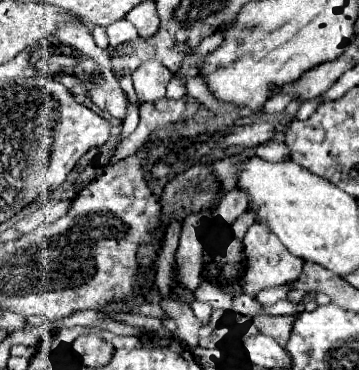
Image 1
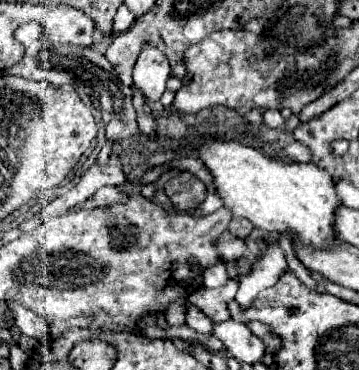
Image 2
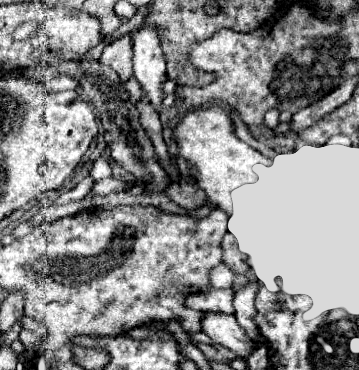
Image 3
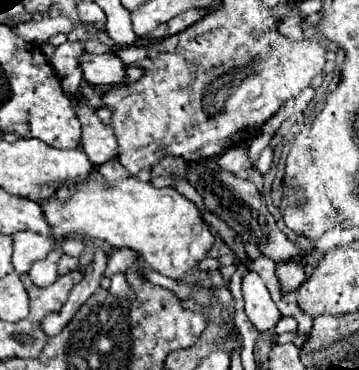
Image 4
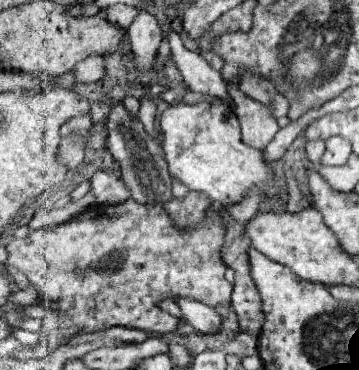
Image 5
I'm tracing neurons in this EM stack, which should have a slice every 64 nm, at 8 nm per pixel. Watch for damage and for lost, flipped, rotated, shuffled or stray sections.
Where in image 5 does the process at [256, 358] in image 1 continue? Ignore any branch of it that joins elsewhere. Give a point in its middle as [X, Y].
[208, 321]

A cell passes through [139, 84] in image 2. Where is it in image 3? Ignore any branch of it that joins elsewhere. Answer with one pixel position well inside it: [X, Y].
[150, 65]

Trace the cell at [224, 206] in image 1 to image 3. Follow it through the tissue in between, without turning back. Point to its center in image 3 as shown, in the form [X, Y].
[102, 273]

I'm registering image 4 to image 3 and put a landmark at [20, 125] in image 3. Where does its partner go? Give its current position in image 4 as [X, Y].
[350, 187]

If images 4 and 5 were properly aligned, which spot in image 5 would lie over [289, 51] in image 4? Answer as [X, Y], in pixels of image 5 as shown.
[31, 274]

